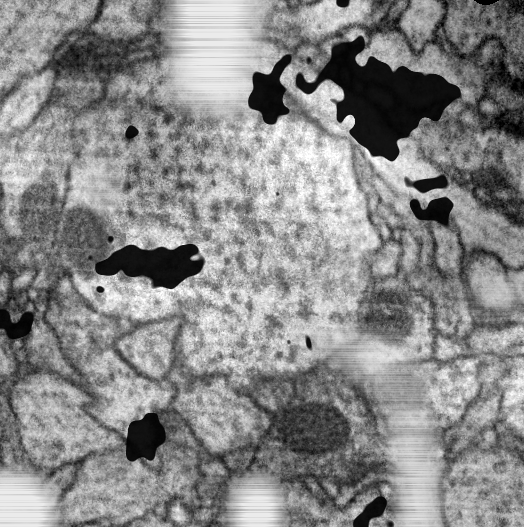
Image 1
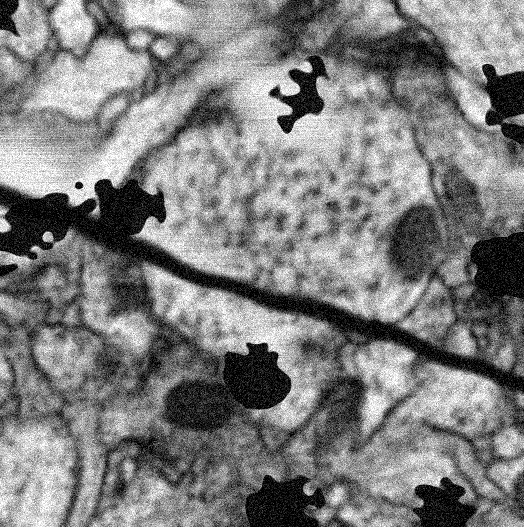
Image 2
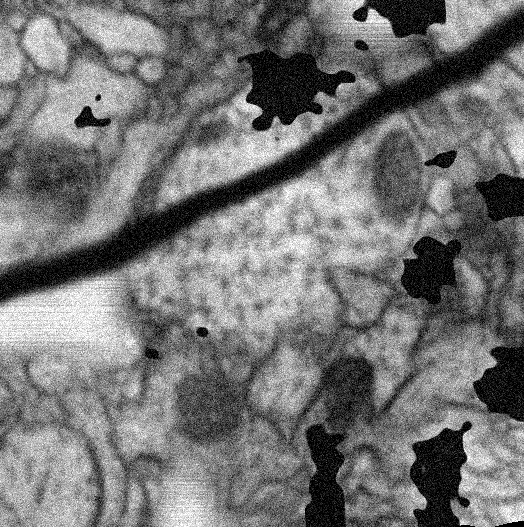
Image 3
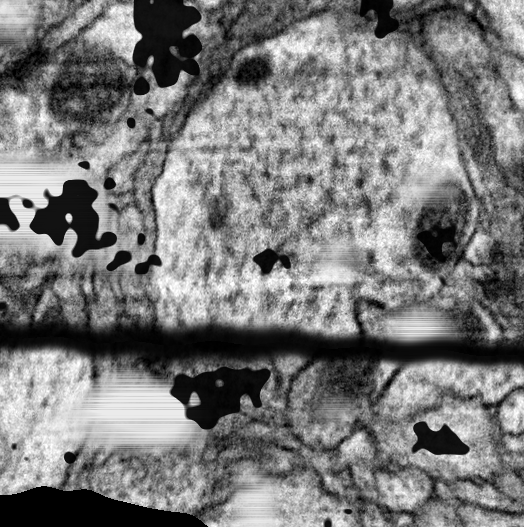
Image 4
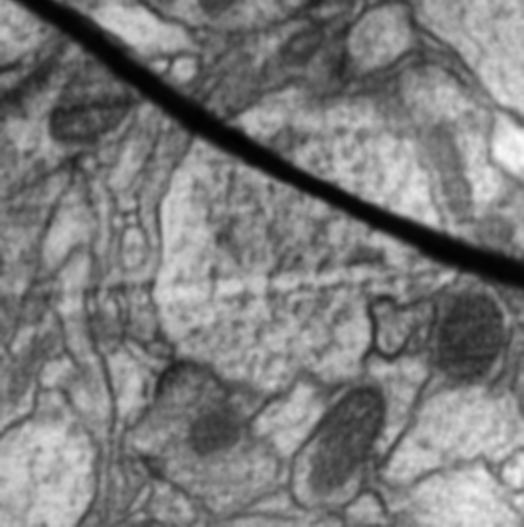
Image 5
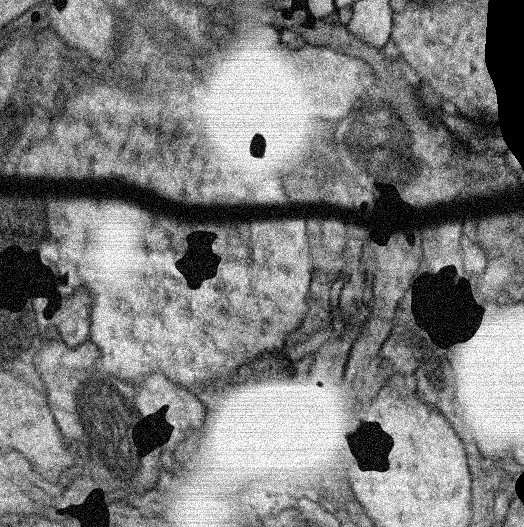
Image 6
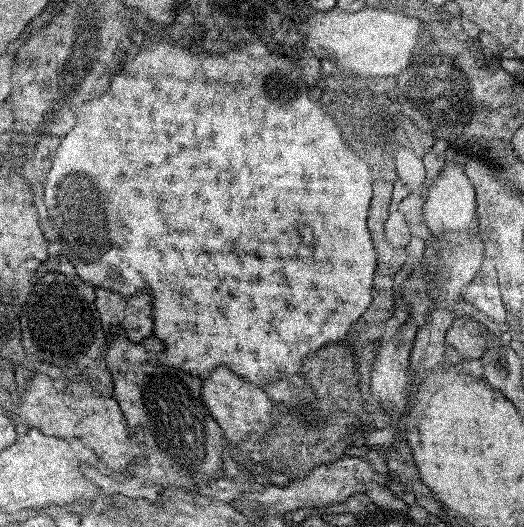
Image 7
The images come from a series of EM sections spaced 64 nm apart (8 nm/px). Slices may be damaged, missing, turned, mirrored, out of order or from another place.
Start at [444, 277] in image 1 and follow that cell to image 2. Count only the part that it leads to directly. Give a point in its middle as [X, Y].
[54, 290]

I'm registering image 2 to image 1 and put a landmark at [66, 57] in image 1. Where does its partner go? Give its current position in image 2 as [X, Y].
[430, 54]

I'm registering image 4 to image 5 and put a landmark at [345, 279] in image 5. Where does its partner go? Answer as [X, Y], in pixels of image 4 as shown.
[335, 280]

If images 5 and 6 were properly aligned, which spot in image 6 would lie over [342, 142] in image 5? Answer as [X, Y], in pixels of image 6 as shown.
[109, 129]

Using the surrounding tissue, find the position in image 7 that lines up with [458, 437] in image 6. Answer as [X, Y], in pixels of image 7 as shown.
[523, 424]

